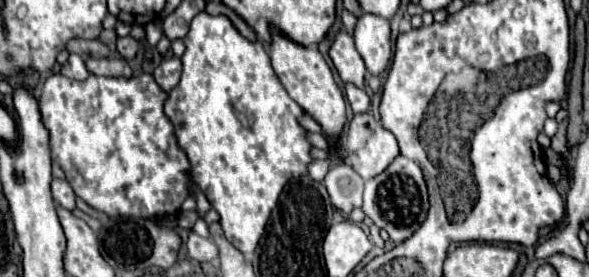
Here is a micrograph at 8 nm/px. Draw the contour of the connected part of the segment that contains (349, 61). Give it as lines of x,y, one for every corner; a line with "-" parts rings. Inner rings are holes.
339,32
335,36
335,42
333,42
329,54
331,54
331,60
343,82
355,84
357,88
365,88
367,68
365,68
363,58
355,50
353,38
349,38
347,32

